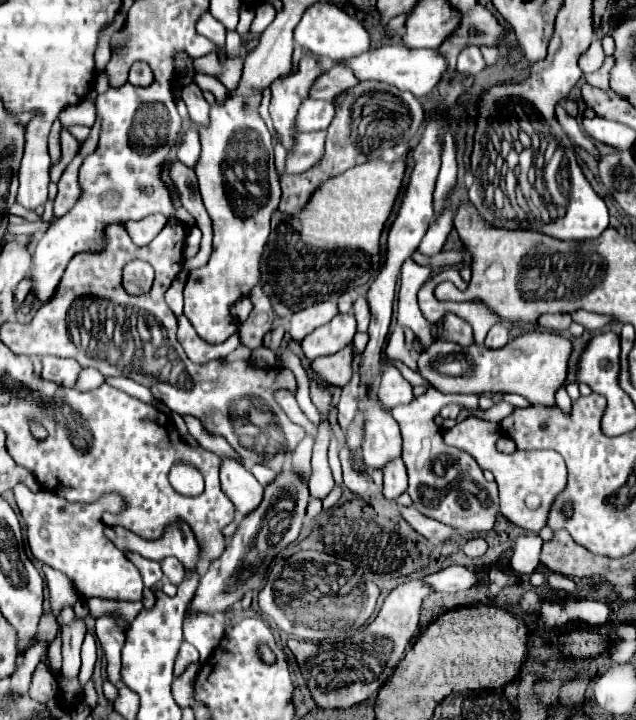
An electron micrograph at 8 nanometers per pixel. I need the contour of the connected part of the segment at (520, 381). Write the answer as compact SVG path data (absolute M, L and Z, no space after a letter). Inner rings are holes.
M528 330L522 332L520 336L516 336L510 344L506 344L506 348L498 348L498 350L490 350L486 346L466 346L462 348L460 344L448 342L448 340L434 340L430 346L426 346L420 356L418 356L418 374L430 382L432 388L450 394L488 394L488 392L498 392L498 394L520 394L524 398L530 400L530 404L546 404L552 406L554 404L554 392L566 384L566 366L568 366L568 358L572 352L572 344L570 340L566 340L564 336L556 334L556 332L548 332L548 330ZM442 366L452 366L450 372L442 370Z

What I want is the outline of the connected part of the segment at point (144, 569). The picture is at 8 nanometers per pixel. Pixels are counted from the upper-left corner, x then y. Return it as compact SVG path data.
M124 552L124 556L138 568L138 572L140 572L140 576L142 576L142 580L144 580L144 584L148 586L148 588L154 588L154 586L158 586L160 582L162 582L162 568L160 568L160 564L158 562L154 562L154 560L148 560L148 558L144 558L144 556L140 556L140 554L136 554L136 552Z

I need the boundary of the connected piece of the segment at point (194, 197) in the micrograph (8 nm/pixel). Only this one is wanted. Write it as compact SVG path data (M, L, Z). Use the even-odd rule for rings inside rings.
M172 162L170 164L170 178L178 190L178 196L180 196L180 202L182 206L190 212L190 216L196 220L196 226L200 228L202 232L202 242L200 242L200 252L188 260L184 266L194 270L194 268L200 268L208 262L210 258L210 252L212 252L212 220L204 208L204 202L202 202L202 196L198 192L198 178L196 178L196 172L188 166L184 166L182 162Z

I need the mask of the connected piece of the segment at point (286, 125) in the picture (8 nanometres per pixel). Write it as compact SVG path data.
M304 56L300 66L284 78L278 78L270 84L270 118L274 130L280 134L282 146L286 152L294 150L296 144L296 116L302 100L308 98L308 92L314 80L322 74L318 62L312 56Z

